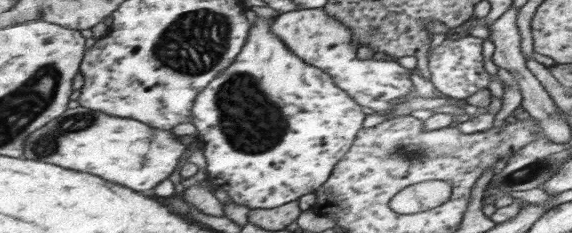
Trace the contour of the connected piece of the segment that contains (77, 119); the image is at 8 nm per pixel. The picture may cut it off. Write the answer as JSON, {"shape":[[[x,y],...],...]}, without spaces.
{"shape":[[[75,108],[69,110],[61,120],[47,124],[45,128],[37,130],[27,144],[27,158],[33,160],[49,160],[51,164],[61,164],[63,168],[73,168],[79,172],[93,172],[97,176],[105,176],[105,180],[125,184],[138,192],[153,190],[179,168],[183,154],[187,152],[187,145],[182,144],[179,138],[168,129],[155,128],[143,124],[139,120],[125,120],[117,116],[109,116],[105,112],[93,112],[89,108]]]}

